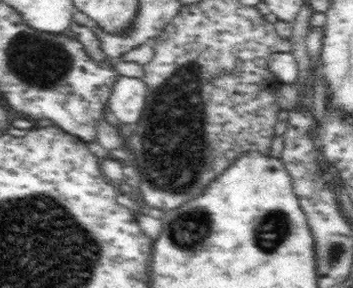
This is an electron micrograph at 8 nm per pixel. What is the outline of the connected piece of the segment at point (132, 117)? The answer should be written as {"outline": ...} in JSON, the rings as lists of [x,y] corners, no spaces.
{"outline":[[[118,77],[113,83],[109,107],[122,124],[140,121],[146,104],[147,86],[141,78]]]}

